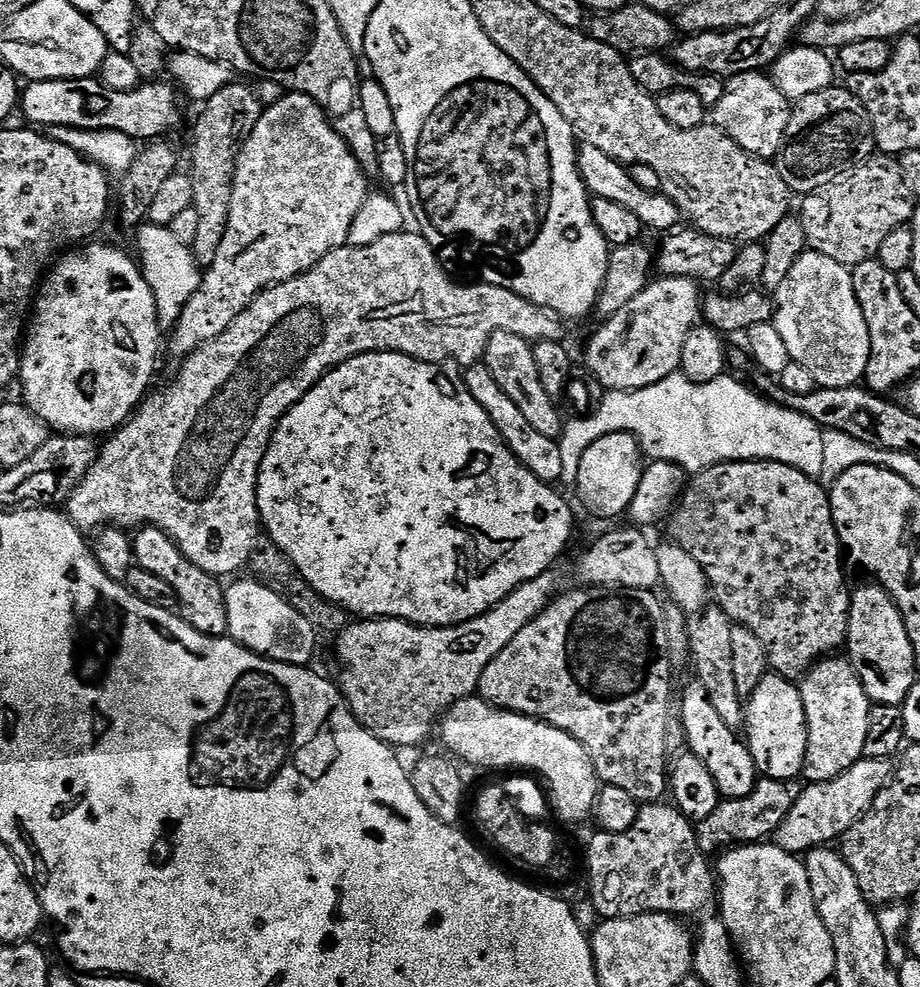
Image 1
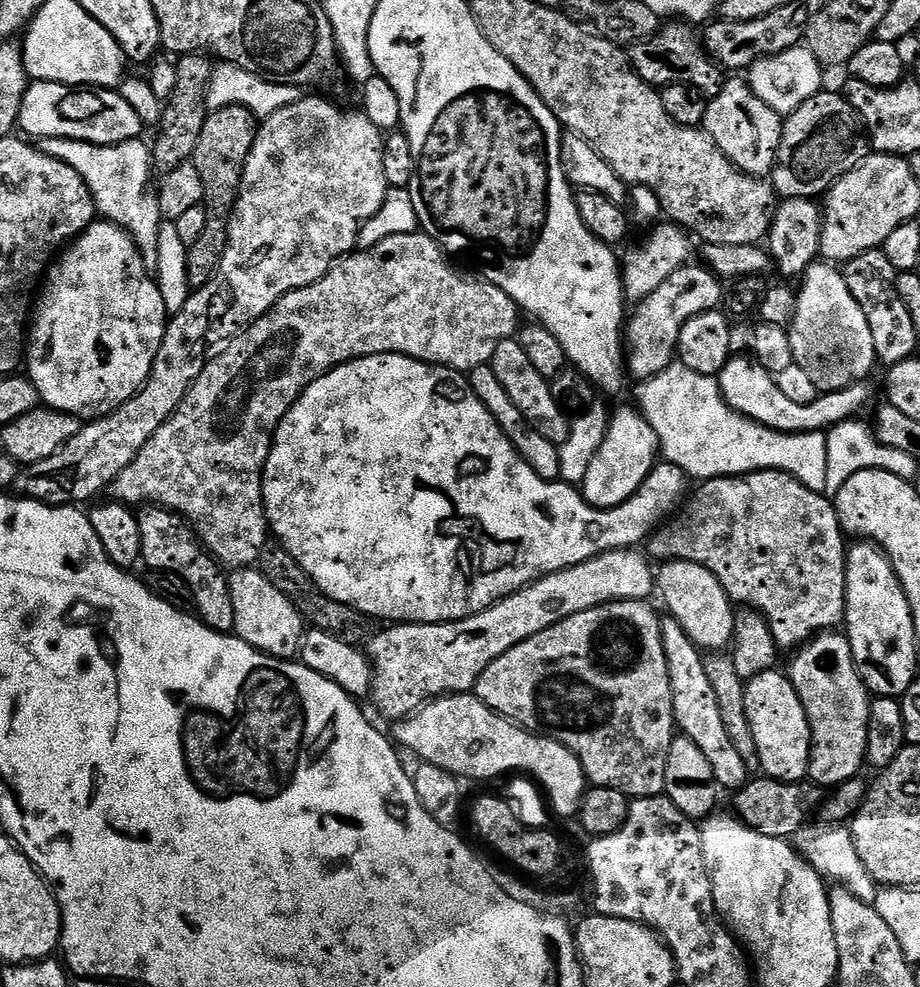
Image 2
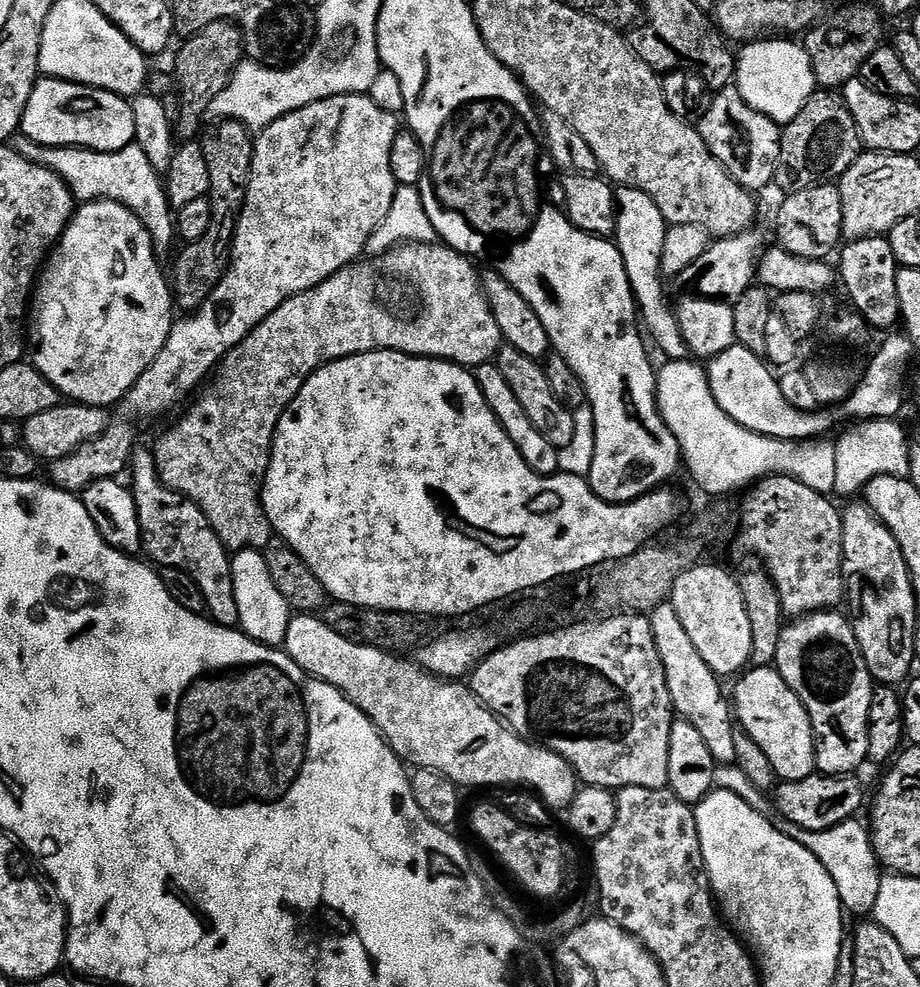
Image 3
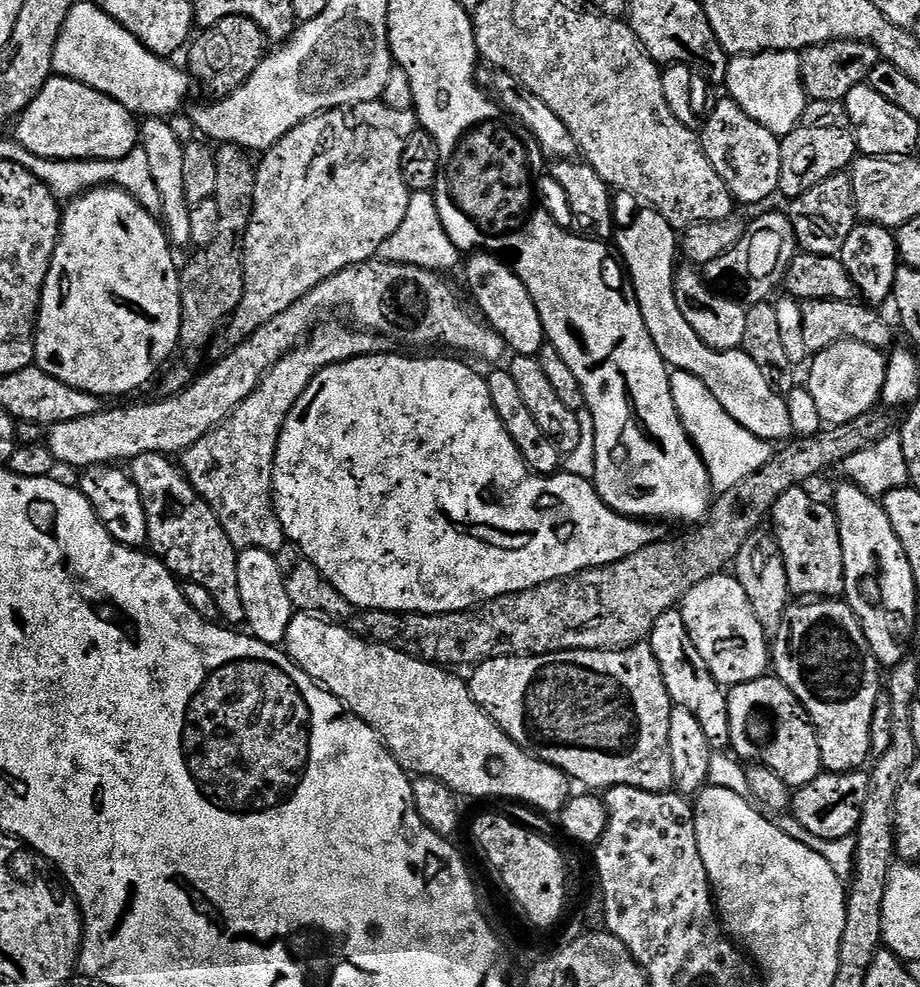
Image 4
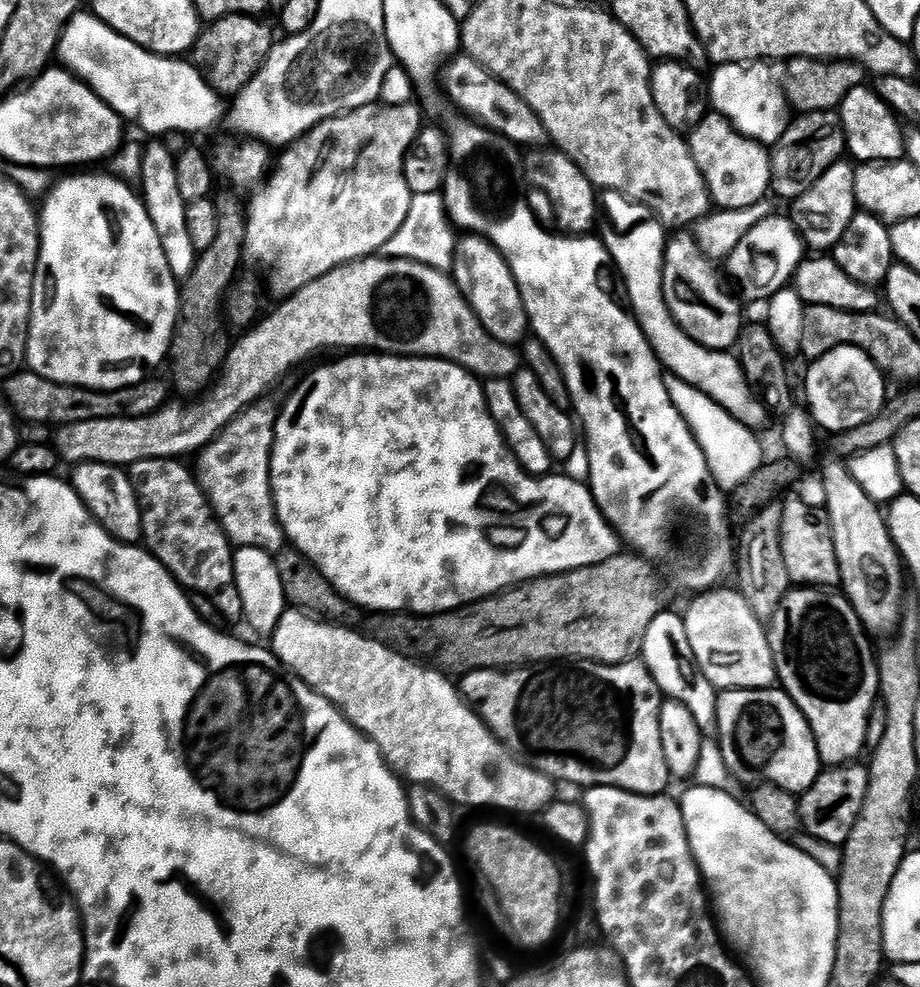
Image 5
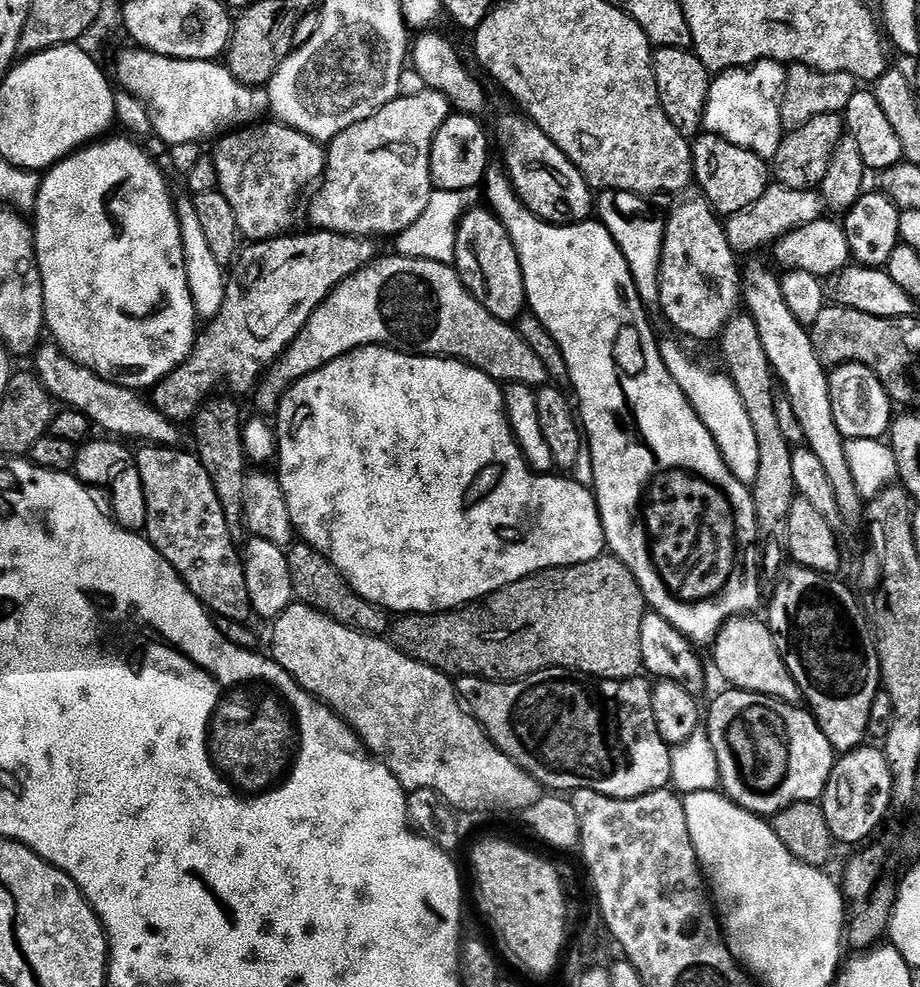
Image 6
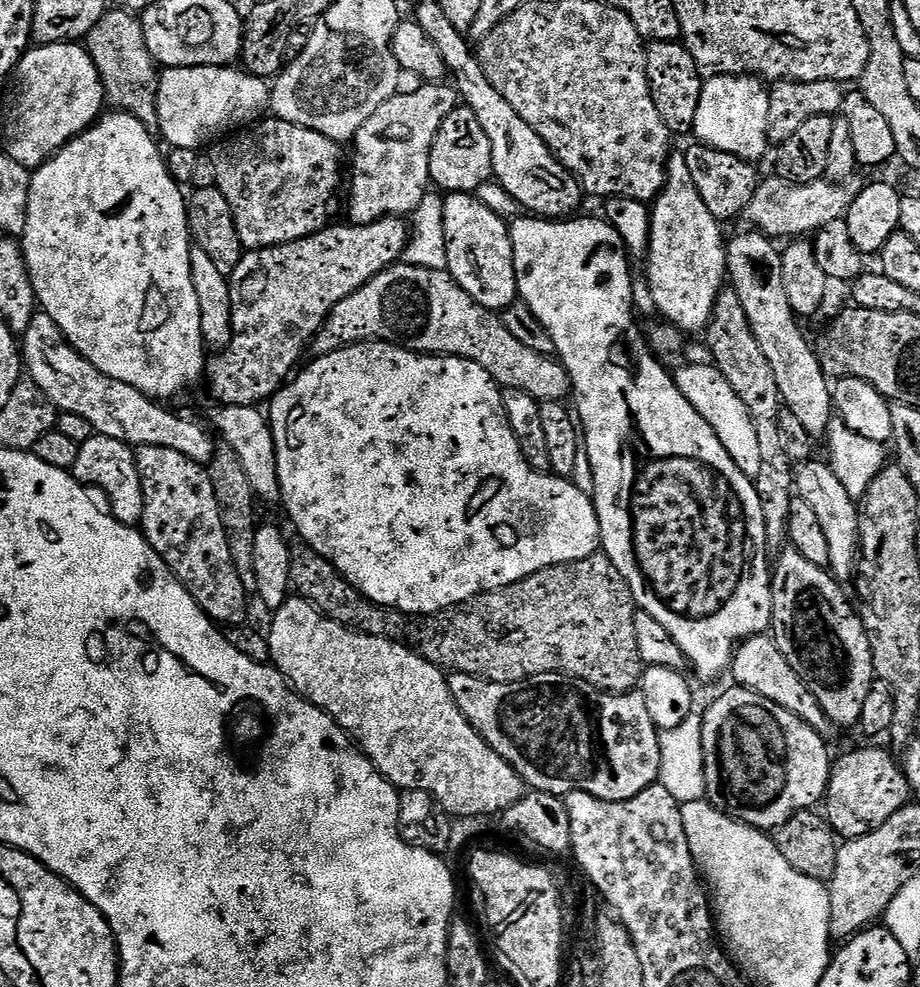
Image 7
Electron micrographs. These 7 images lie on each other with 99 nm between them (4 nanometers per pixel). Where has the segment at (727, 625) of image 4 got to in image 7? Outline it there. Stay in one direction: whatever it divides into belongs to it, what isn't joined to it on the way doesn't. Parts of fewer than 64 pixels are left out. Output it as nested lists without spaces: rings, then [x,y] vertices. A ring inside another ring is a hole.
[[[769,635],[752,636],[743,641],[733,653],[730,661],[731,672],[735,678],[733,681],[739,687],[760,693],[770,698],[776,705],[782,706],[783,709],[790,710],[796,717],[815,729],[825,740],[830,740],[833,734],[836,734],[835,725],[829,723],[825,712],[817,705],[814,694],[806,689],[806,684],[790,669],[790,664],[786,662],[786,658],[782,658],[781,651]]]

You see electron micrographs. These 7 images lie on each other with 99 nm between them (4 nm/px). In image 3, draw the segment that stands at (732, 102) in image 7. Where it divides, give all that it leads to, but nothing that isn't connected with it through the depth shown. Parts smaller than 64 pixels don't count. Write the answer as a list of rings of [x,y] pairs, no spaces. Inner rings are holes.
[[[765,38],[763,40],[753,40],[745,43],[744,48],[735,57],[736,74],[734,77],[734,87],[740,92],[740,96],[754,110],[758,110],[766,118],[770,118],[775,124],[786,126],[798,114],[802,114],[811,100],[817,95],[818,85],[816,75],[810,62],[810,54],[804,49],[803,43],[796,44],[792,38]]]

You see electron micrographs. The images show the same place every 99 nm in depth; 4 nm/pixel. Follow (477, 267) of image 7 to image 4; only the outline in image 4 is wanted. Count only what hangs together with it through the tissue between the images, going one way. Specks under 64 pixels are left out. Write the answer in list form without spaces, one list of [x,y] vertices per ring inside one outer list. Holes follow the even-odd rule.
[[[476,252],[469,258],[471,259],[468,262],[466,260],[464,264],[464,267],[466,266],[466,280],[477,304],[475,304],[475,307],[481,312],[485,323],[491,325],[495,332],[503,338],[505,347],[515,355],[536,356],[541,346],[545,345],[546,337],[544,327],[540,324],[540,315],[536,304],[530,298],[525,284],[517,278],[515,271],[509,265],[507,267],[500,262],[501,259],[493,253]]]

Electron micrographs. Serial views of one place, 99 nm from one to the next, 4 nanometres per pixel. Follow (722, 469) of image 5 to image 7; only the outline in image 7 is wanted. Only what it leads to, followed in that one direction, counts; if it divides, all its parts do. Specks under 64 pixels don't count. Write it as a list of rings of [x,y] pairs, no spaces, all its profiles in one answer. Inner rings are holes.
[[[711,363],[688,364],[685,368],[675,369],[674,379],[678,390],[702,414],[702,418],[714,430],[714,434],[722,442],[726,454],[742,470],[742,474],[756,477],[758,474],[758,438],[754,438],[754,426],[746,406],[742,406],[742,398],[730,390],[730,382],[722,378],[722,374]]]

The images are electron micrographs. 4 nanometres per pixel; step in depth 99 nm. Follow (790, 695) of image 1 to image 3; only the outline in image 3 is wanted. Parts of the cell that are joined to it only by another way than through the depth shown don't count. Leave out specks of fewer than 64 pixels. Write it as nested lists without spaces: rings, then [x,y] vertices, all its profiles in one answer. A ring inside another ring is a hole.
[[[752,666],[736,681],[734,716],[740,719],[743,735],[749,736],[766,754],[769,769],[777,772],[781,781],[801,780],[816,772],[818,741],[812,734],[812,723],[806,706],[786,686],[782,674],[775,667]]]

